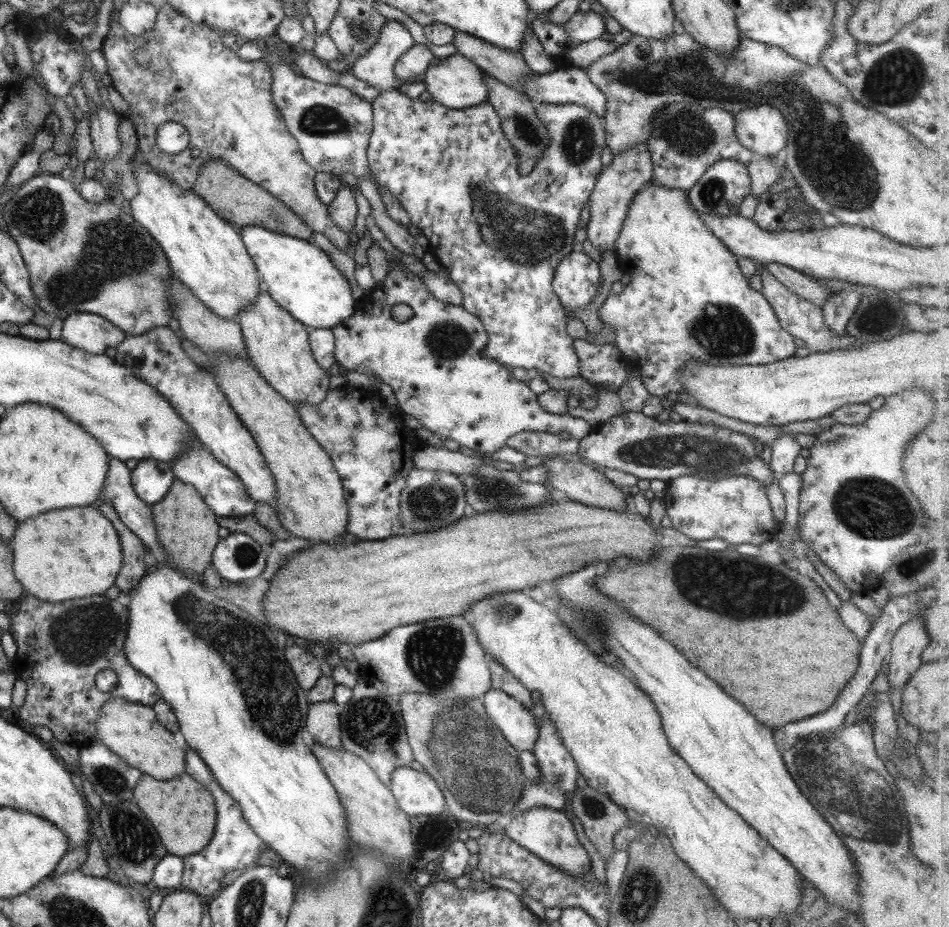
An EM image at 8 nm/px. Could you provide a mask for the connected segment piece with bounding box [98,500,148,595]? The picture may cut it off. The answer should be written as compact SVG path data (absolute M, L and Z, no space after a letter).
M108 500L100 502L98 510L114 524L114 528L118 530L120 542L122 542L122 552L124 552L124 566L116 578L116 586L129 595L129 593L137 586L148 571L148 558L146 548L142 540L136 536L121 520L116 513L116 509L112 507L112 503Z

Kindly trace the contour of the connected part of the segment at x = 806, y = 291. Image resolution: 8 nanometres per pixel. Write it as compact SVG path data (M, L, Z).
M764 264L764 267L772 273L788 290L792 290L794 294L798 294L800 298L812 302L812 304L822 307L824 302L835 294L834 291L830 291L820 281L814 281L813 277L798 272L793 268L780 264Z

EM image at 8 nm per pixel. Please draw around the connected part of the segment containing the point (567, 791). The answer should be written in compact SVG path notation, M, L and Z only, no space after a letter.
M547 713L542 718L542 726L539 731L538 740L532 751L534 752L534 756L536 756L536 760L538 760L538 766L540 766L540 779L532 782L528 780L528 784L526 784L524 794L522 795L522 801L509 814L510 816L516 816L518 812L524 812L528 808L538 808L538 806L562 810L568 796L577 788L576 778L579 773L578 766L576 766L572 754L562 744L562 738L553 726L553 723L547 718Z

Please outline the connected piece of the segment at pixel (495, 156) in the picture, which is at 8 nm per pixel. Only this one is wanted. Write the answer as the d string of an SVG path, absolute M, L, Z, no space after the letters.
M392 89L381 92L370 104L373 107L373 130L367 150L369 170L376 181L380 182L388 192L392 192L392 196L410 214L413 225L417 226L424 234L429 243L427 250L433 254L442 265L442 268L446 270L449 278L462 291L461 306L469 313L475 314L482 321L485 331L488 333L488 344L484 348L483 354L492 357L501 365L538 370L538 372L549 374L554 378L566 379L580 376L580 361L573 345L575 338L572 338L566 330L568 315L552 288L552 282L556 267L560 264L562 258L573 251L580 212L582 212L585 203L589 202L590 195L596 186L597 177L600 176L602 168L604 168L601 162L605 143L603 124L608 119L597 118L593 113L578 104L535 104L537 116L548 130L551 140L544 158L536 164L534 170L528 176L520 176L518 173L520 164L518 154L504 137L501 130L501 120L488 101L473 108L453 110L445 108L442 104L433 100L421 102L419 99L407 98L399 90Z

